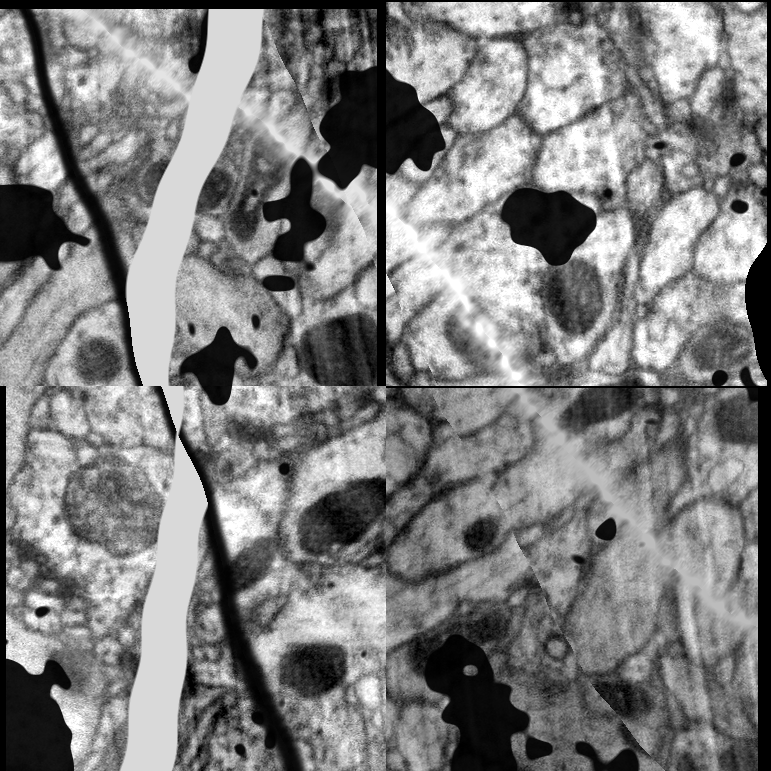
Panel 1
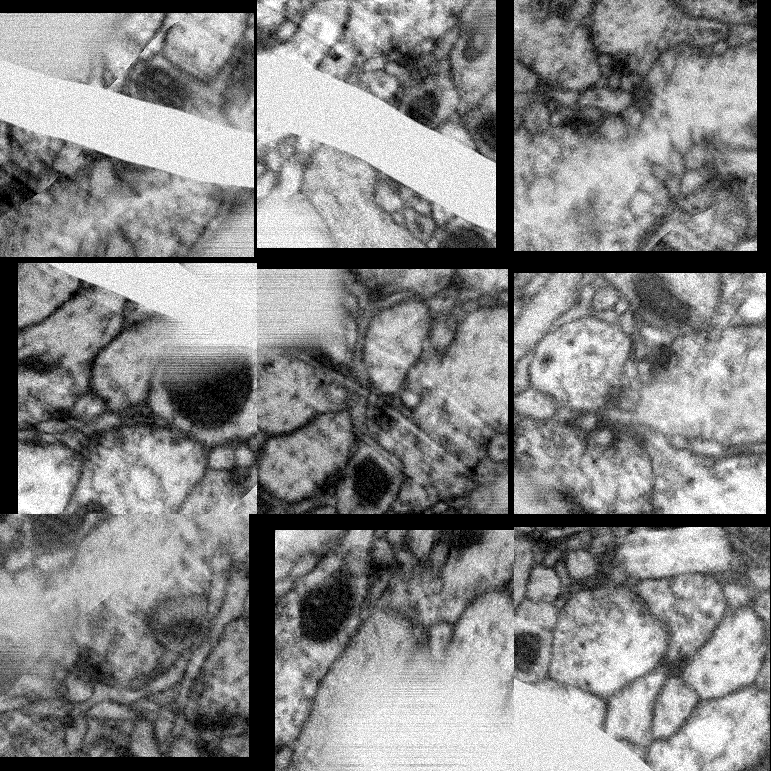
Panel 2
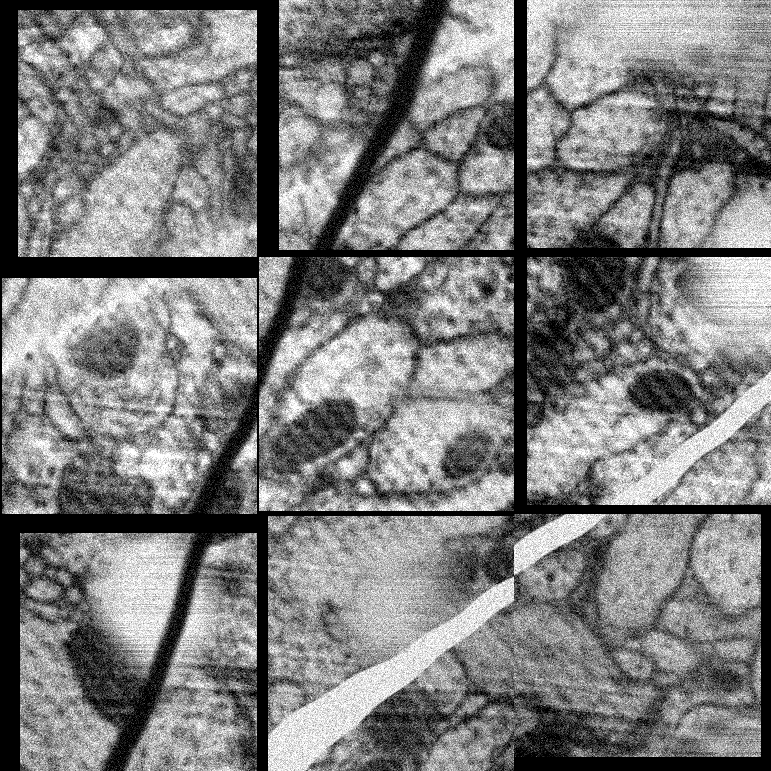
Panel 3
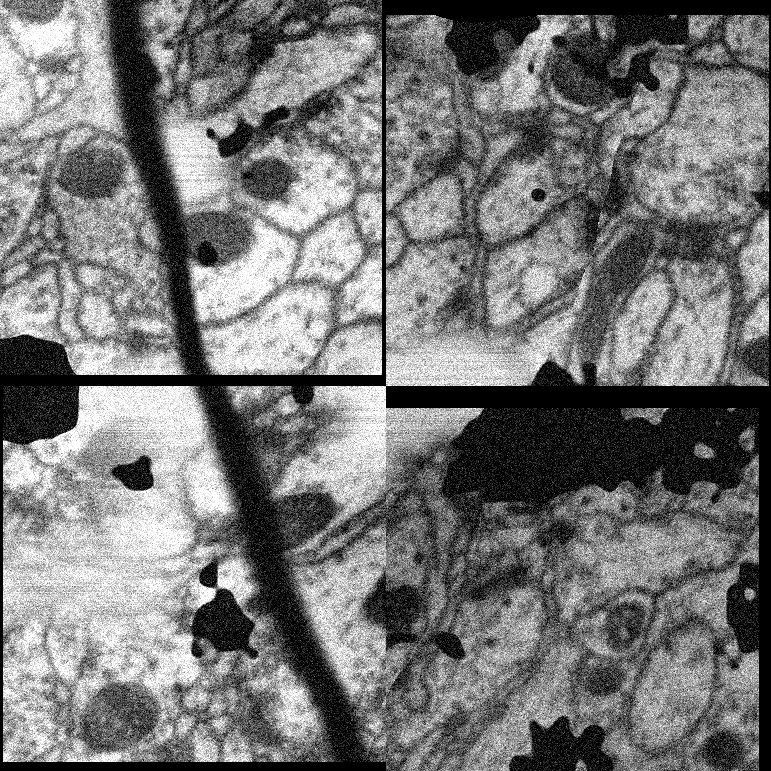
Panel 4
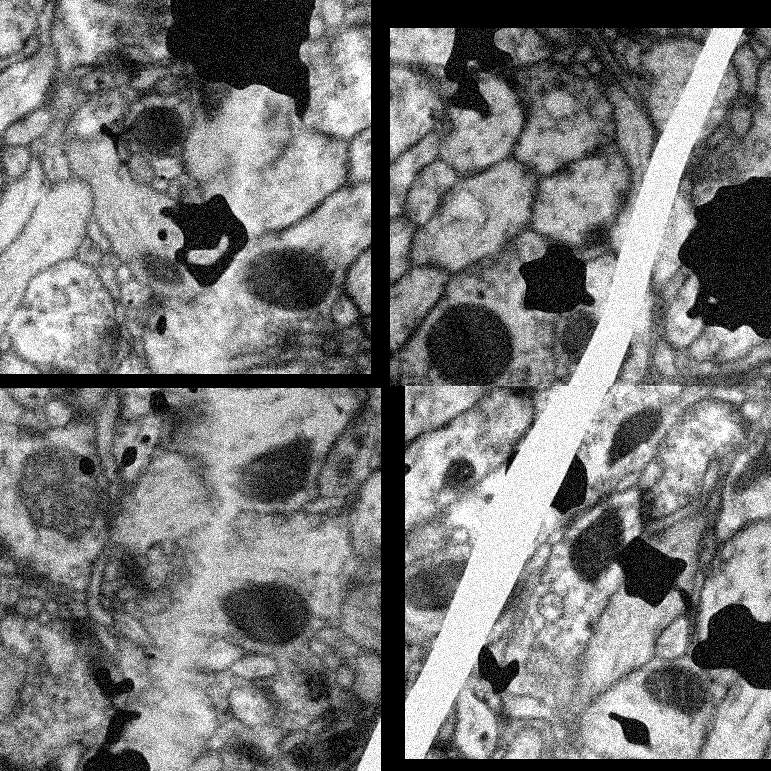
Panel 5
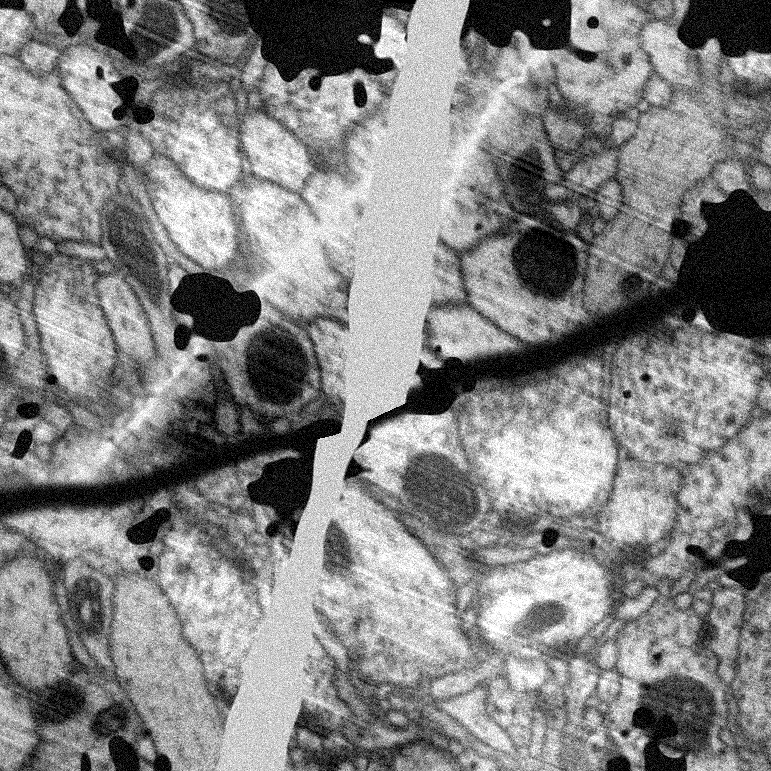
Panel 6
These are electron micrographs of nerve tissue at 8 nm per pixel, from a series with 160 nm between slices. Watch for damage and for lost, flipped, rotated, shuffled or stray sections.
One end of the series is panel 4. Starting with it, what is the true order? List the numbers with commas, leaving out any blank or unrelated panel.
4, 6, 2, 5, 1, 3

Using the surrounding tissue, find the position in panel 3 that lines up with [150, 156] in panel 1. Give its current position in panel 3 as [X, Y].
[179, 123]

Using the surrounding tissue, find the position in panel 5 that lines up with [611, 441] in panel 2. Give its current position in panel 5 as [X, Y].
[108, 399]

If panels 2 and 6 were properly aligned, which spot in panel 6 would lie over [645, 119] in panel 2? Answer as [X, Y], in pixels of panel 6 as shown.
[610, 612]

